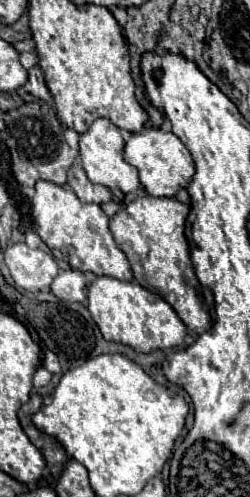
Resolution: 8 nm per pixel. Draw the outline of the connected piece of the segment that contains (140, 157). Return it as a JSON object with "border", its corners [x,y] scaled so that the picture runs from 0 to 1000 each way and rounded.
{"border":[[[588,258],[532,270],[500,290],[500,322],[556,342],[556,362],[604,394],[700,394],[724,378],[756,374],[780,350],[780,330],[740,290],[692,266],[652,266],[636,258]]]}

